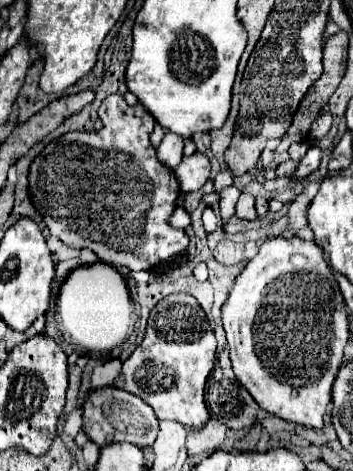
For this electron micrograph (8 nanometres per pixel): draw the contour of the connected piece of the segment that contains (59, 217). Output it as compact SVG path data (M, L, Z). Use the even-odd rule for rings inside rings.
M108 95L100 109L102 129L96 133L70 131L50 141L32 161L28 171L28 191L34 209L42 215L48 235L58 237L68 247L88 247L100 261L114 265L116 269L126 267L130 271L150 269L172 255L182 253L188 247L188 235L184 229L172 229L168 217L176 209L180 185L170 167L158 161L156 149L150 143L154 131L152 115L138 103L128 105L122 95Z

